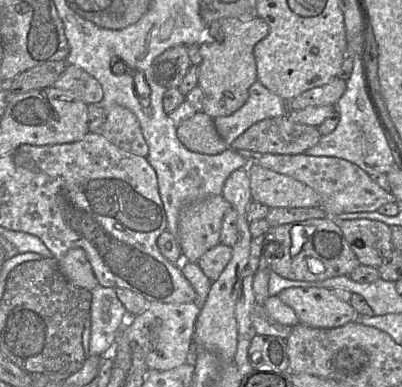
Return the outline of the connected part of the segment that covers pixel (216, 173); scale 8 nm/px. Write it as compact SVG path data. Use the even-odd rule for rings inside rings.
M158 83L152 87L150 93L153 96L152 114L147 115L142 105L138 109L142 115L136 117L140 123L143 137L148 145L147 161L154 169L159 195L166 214L166 230L177 237L178 218L181 209L188 203L203 199L212 195L221 195L223 185L229 175L248 165L246 159L237 151L227 148L220 154L207 155L188 150L178 139L176 127L163 108L163 96L167 89Z

